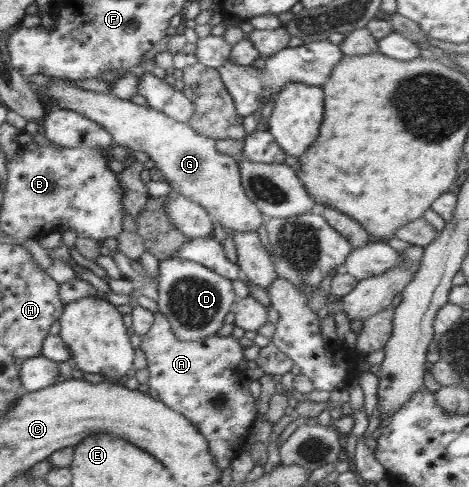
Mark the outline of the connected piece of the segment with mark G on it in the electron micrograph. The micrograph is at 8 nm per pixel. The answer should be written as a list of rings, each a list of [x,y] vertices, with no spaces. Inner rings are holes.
[[[54,78],[50,88],[40,90],[40,101],[47,110],[67,109],[99,123],[112,135],[113,145],[128,147],[128,151],[148,153],[150,166],[158,168],[165,181],[172,187],[172,195],[180,195],[198,204],[213,219],[234,232],[257,233],[267,218],[246,196],[235,157],[224,155],[216,149],[217,140],[204,137],[188,123],[180,123],[152,107],[138,105],[131,100],[118,99],[111,93],[82,90],[74,86],[74,80]]]

